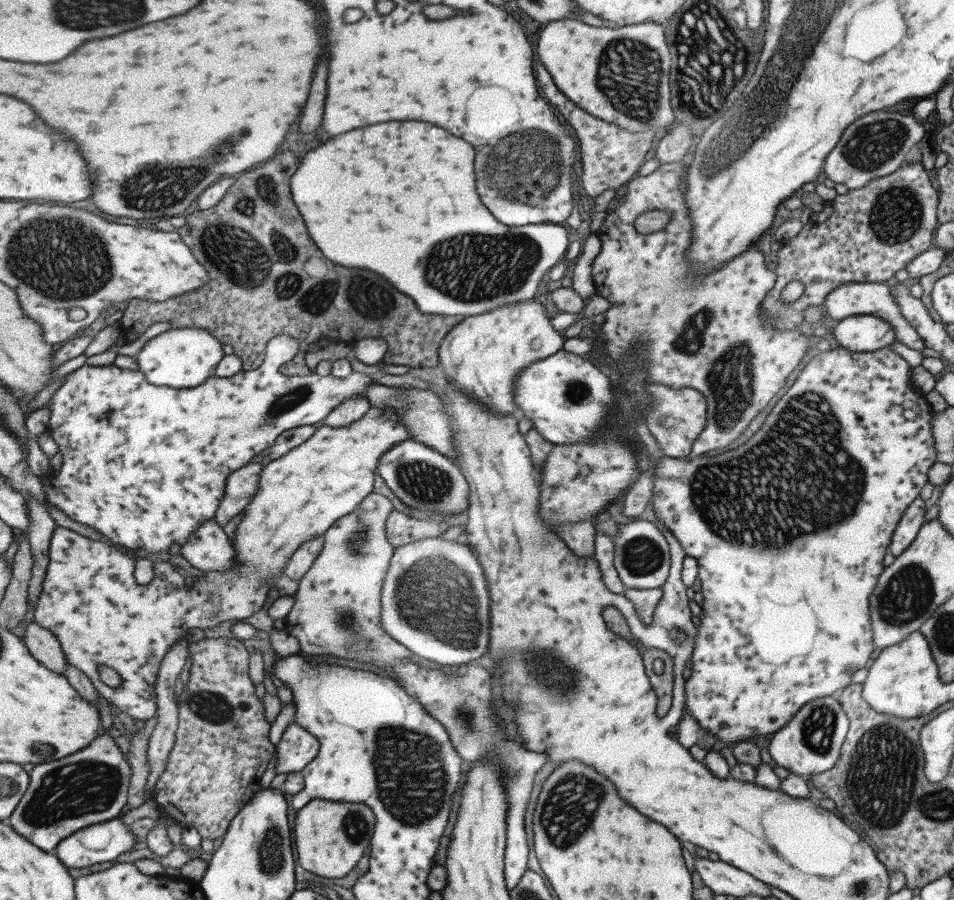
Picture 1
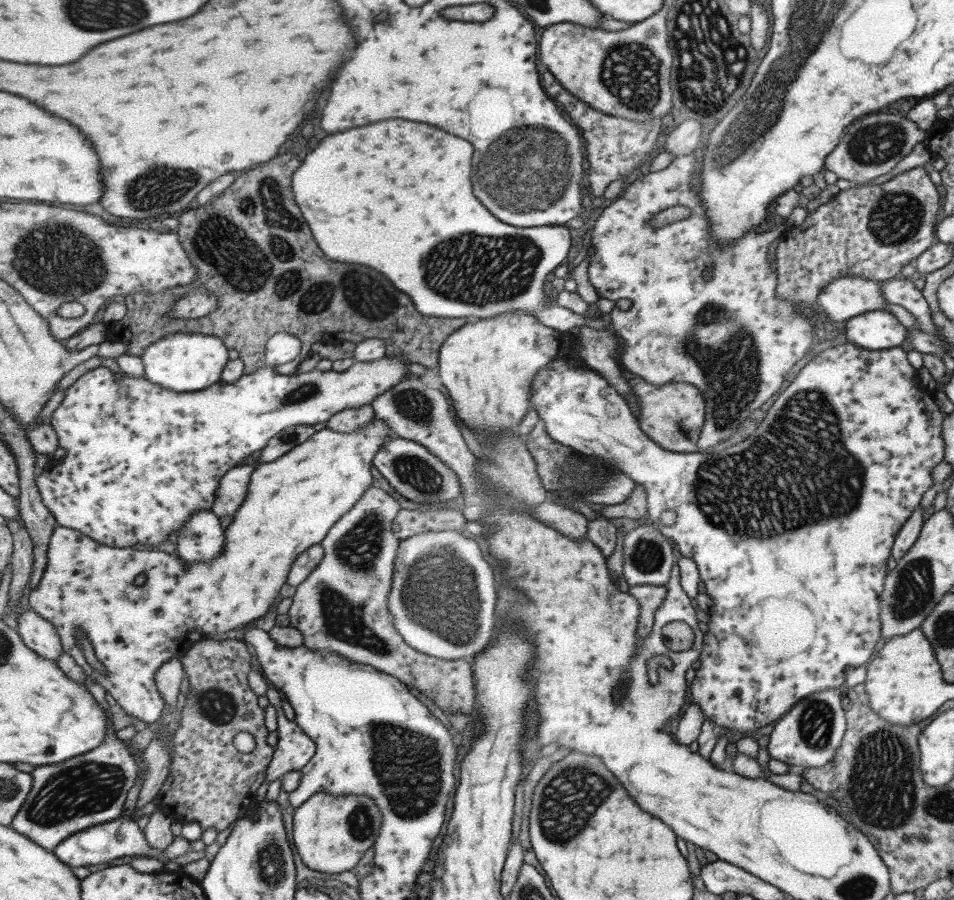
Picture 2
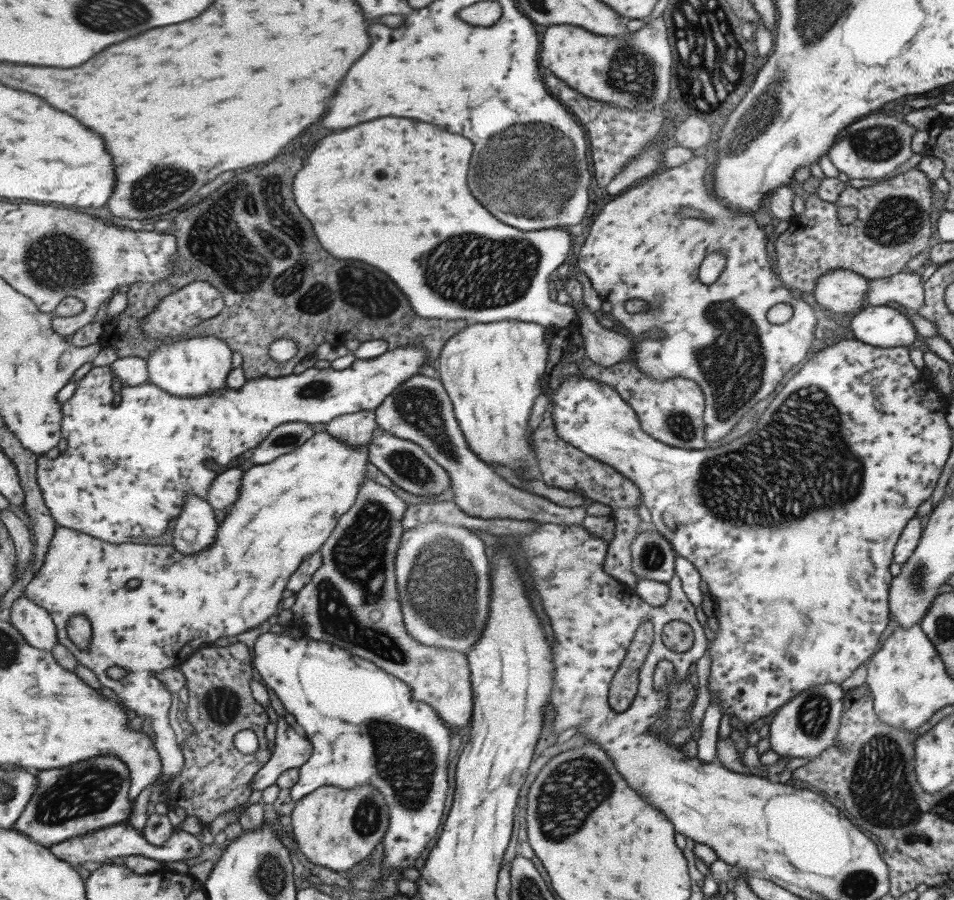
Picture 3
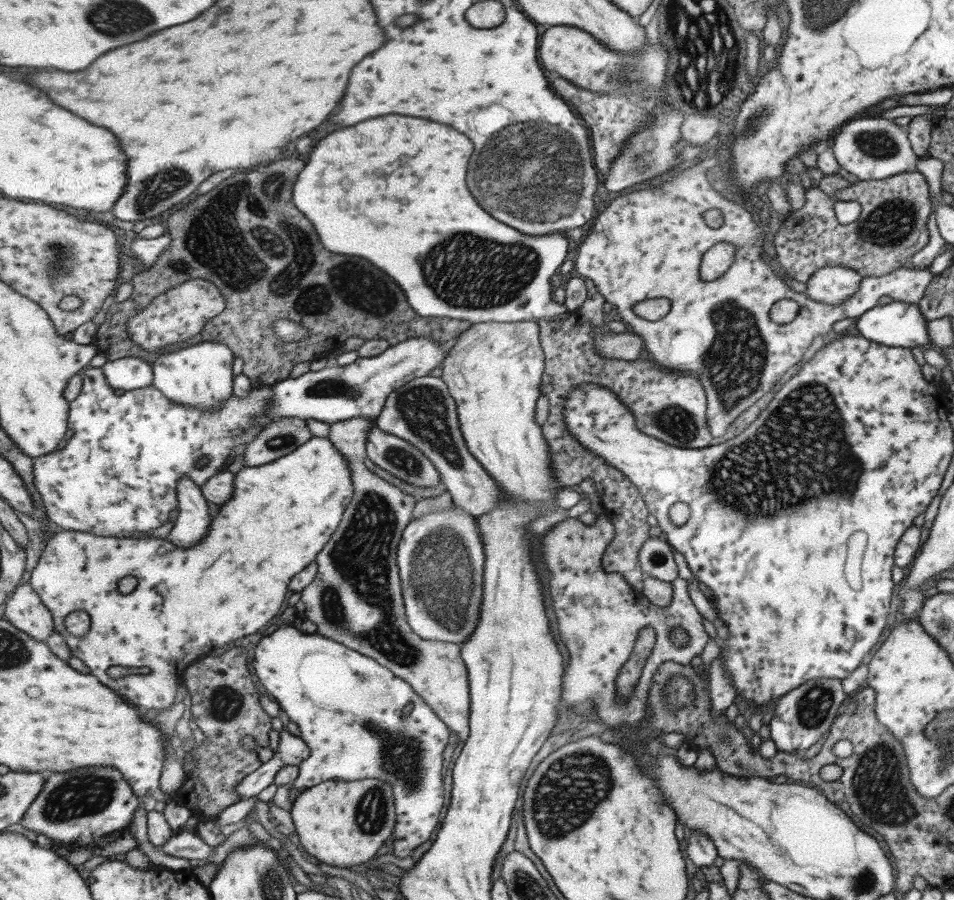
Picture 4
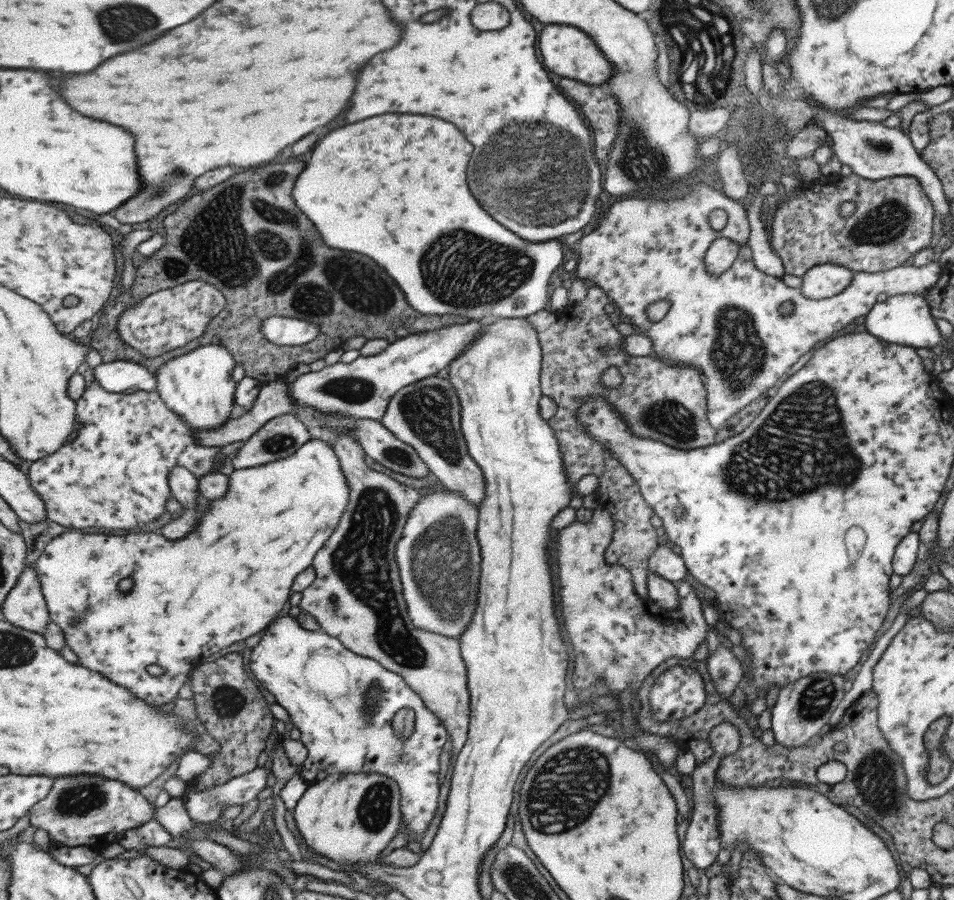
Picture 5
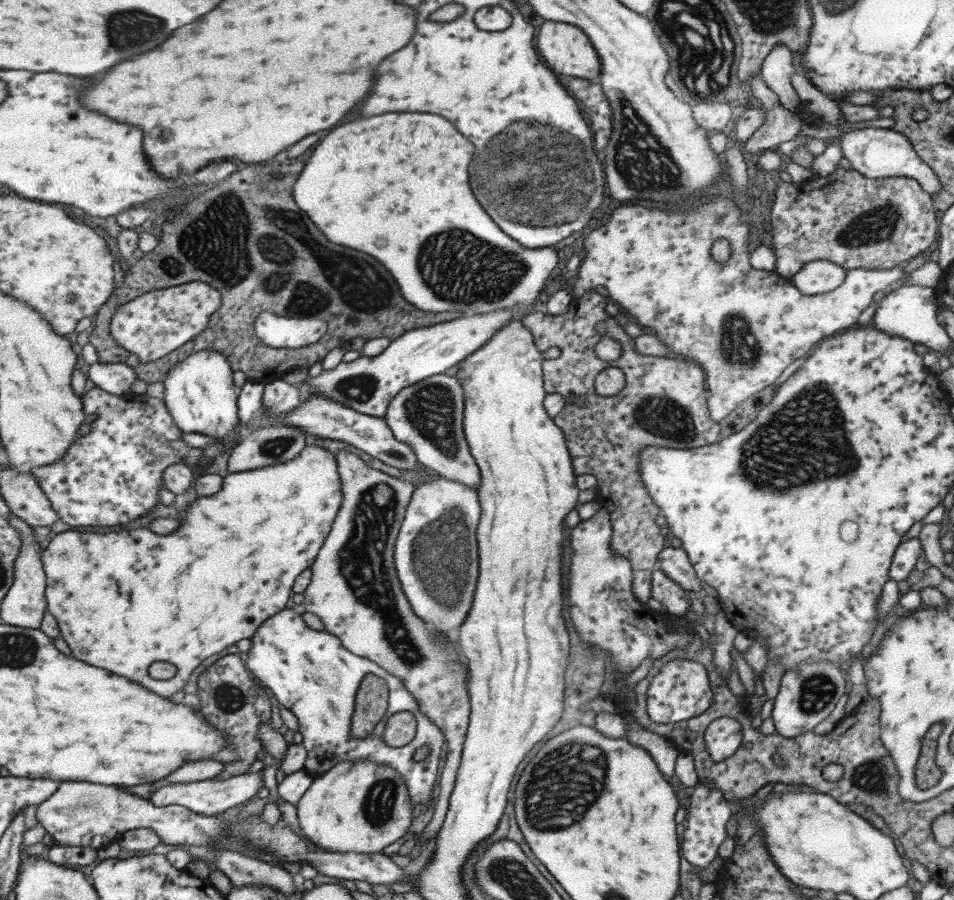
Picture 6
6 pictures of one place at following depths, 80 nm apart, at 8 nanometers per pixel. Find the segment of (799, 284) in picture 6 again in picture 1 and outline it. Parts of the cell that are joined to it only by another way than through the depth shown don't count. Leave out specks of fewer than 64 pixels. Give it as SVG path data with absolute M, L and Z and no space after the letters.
M848 282L832 290L825 298L823 304L824 314L830 322L841 320L853 315L873 315L887 322L888 326L894 332L894 338L897 342L905 344L907 348L921 350L924 348L922 340L917 336L915 329L905 320L894 296L890 291L890 283L873 283L873 282Z

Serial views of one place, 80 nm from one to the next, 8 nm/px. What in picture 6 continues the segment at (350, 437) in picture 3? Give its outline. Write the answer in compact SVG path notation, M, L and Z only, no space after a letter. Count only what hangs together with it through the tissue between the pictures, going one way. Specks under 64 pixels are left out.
M342 445L336 456L343 483L343 510L339 512L339 520L335 520L335 528L327 537L323 552L319 552L318 558L312 564L313 578L303 593L303 603L307 611L321 618L327 631L342 640L347 650L354 652L357 656L374 660L391 674L402 678L406 687L414 694L422 711L430 716L439 728L442 728L443 734L447 737L448 753L440 781L441 793L434 815L429 822L431 836L436 836L449 810L450 796L458 780L462 754L466 747L466 736L470 728L472 702L467 684L467 663L462 659L462 654L457 651L459 643L456 635L447 640L442 639L436 635L430 625L419 618L409 604L410 600L405 596L401 588L402 582L395 570L396 544L417 486L412 482L391 476L390 473L374 469L359 456L359 452L355 449L349 450Z

